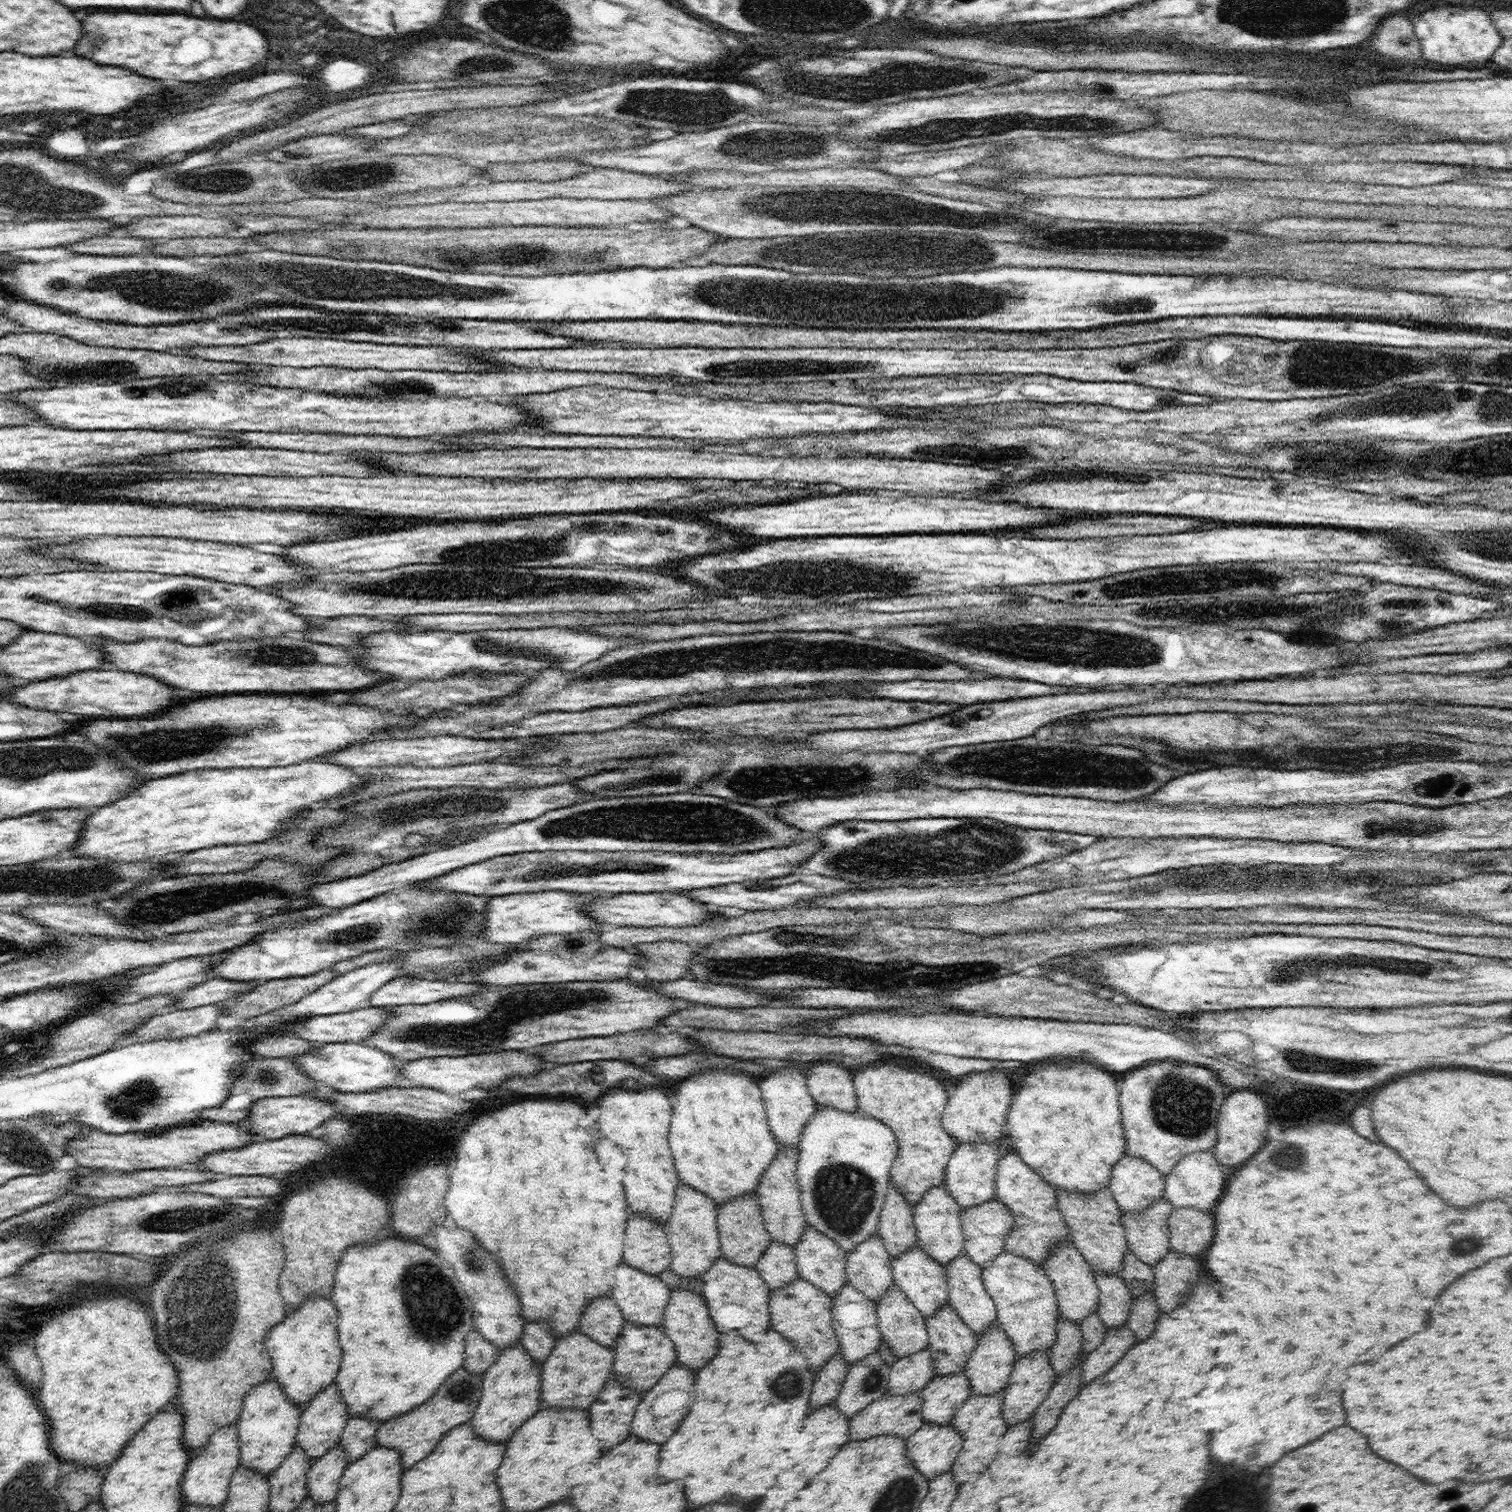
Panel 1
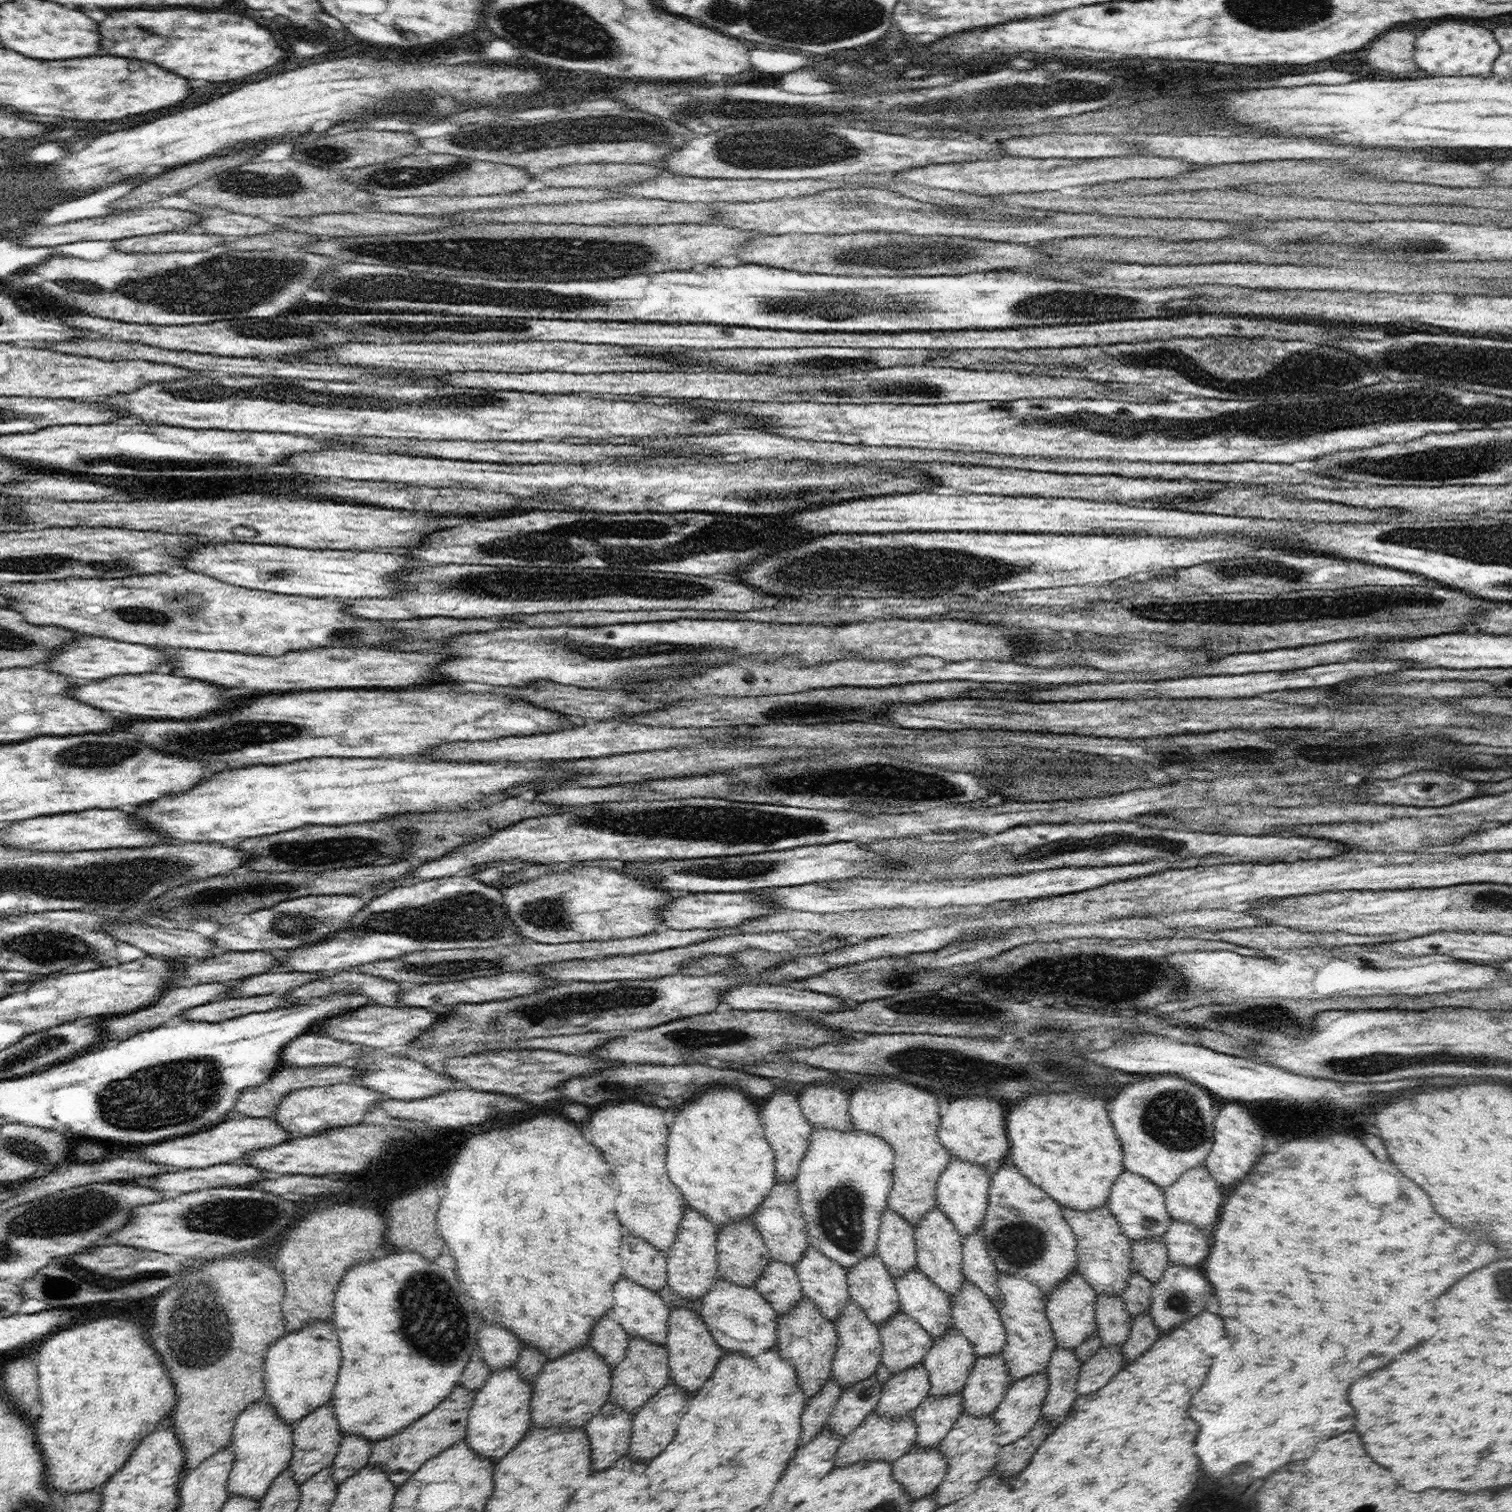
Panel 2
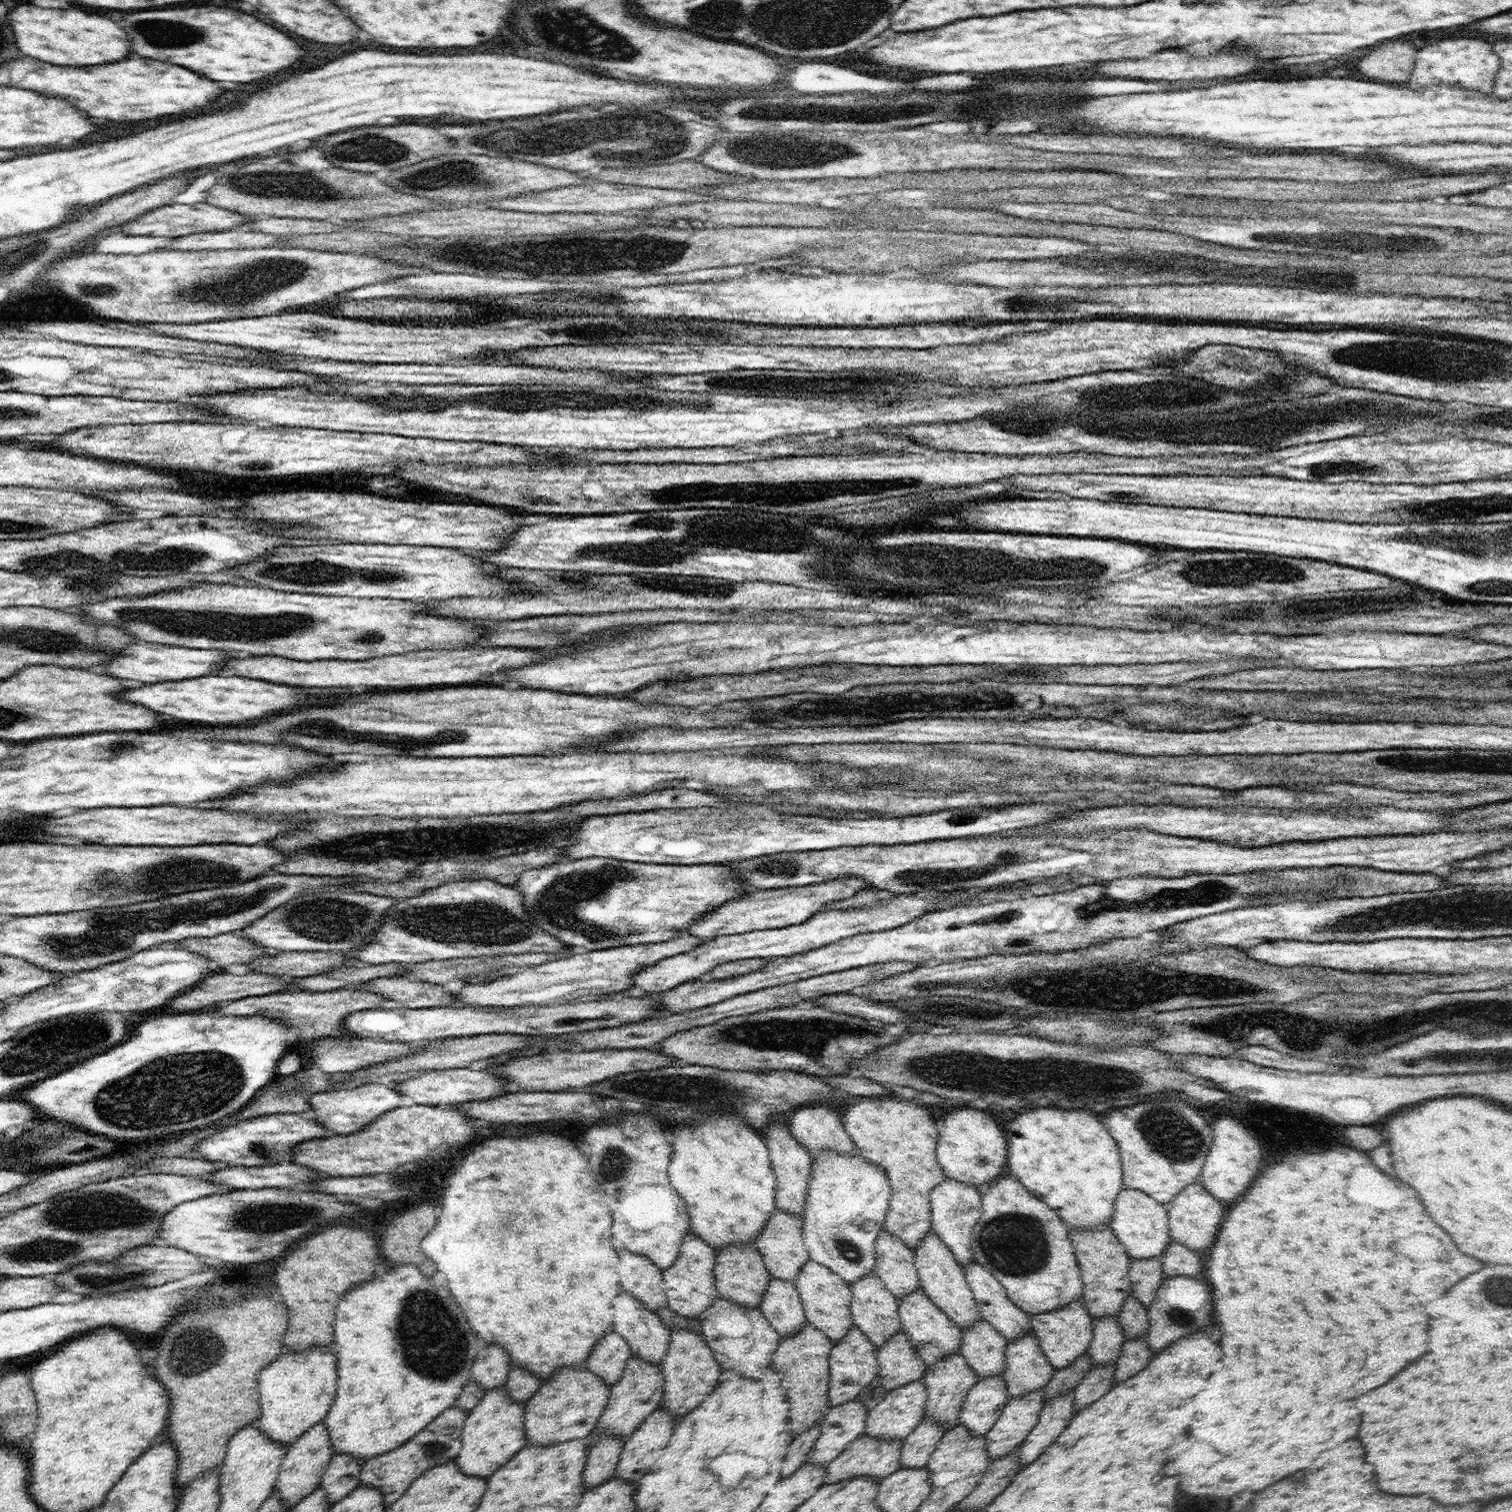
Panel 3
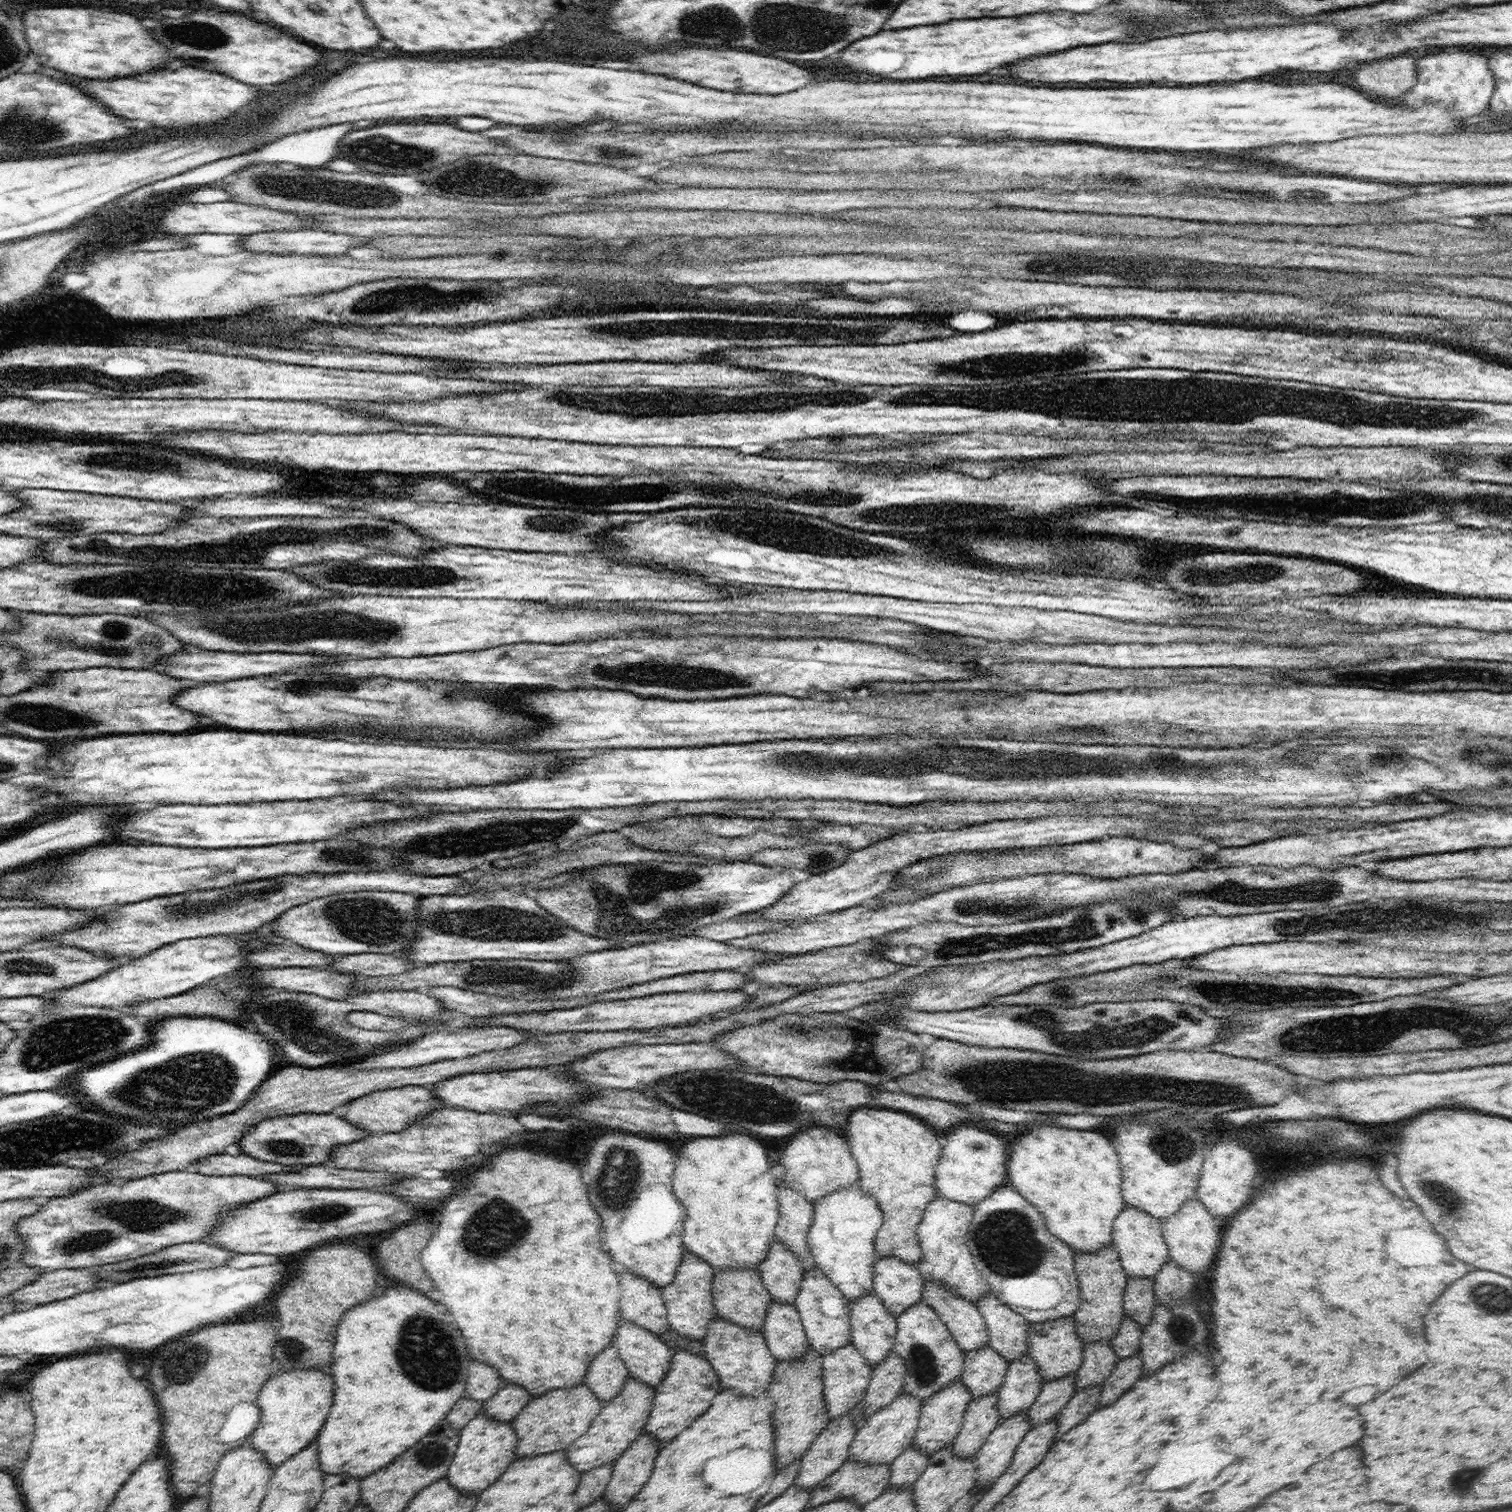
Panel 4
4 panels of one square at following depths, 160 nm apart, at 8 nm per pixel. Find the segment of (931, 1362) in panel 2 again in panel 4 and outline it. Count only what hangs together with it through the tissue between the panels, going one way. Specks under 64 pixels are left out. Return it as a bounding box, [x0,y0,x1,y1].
[913,1376,972,1456]

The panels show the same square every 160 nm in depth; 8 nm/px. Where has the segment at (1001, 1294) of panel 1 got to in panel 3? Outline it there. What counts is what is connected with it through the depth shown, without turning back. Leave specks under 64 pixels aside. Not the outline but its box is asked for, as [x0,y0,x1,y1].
[1001,1331,1056,1399]

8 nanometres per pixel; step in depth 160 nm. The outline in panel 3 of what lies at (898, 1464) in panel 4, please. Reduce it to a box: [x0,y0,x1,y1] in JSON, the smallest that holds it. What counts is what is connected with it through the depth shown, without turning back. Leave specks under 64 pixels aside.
[901,1417,946,1469]

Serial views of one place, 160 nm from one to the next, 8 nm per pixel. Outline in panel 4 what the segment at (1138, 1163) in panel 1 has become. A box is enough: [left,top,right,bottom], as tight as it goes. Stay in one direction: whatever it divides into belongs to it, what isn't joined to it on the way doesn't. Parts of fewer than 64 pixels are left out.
[1113,1205,1170,1278]

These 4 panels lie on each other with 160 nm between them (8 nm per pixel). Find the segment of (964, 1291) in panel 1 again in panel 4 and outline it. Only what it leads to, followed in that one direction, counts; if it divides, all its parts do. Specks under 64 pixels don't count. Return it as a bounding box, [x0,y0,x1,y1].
[961,1345,1009,1400]

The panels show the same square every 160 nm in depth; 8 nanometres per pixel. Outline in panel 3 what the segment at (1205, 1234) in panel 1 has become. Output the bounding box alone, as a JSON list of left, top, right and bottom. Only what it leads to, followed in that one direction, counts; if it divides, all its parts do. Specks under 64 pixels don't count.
[1161,1240,1202,1279]

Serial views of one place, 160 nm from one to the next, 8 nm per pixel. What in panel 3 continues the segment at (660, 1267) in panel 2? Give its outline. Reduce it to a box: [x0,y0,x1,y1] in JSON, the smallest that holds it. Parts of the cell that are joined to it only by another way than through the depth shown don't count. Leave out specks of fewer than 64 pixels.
[618,1250,667,1312]

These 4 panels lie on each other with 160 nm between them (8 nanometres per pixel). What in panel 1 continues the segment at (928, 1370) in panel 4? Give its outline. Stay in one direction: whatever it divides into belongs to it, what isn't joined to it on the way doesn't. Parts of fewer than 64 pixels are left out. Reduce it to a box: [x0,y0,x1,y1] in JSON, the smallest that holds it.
[891,1244,949,1320]

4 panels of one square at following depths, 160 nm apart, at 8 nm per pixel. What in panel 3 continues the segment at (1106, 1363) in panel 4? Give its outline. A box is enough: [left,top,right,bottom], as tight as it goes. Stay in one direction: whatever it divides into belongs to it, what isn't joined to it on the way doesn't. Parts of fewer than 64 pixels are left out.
[1087,1317,1125,1365]

